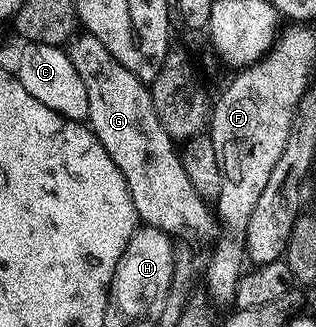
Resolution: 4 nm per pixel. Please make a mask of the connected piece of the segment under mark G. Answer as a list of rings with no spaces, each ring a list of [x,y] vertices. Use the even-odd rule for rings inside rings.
[[[77,36],[67,42],[66,52],[70,63],[74,63],[74,71],[78,71],[82,83],[86,83],[87,124],[102,147],[106,147],[106,155],[110,155],[118,171],[122,171],[137,218],[172,239],[183,238],[191,232],[214,241],[219,235],[217,216],[215,212],[205,213],[209,202],[190,184],[186,167],[180,162],[177,142],[162,127],[154,111],[151,88],[126,71],[102,43],[96,45],[97,41],[84,41]]]

